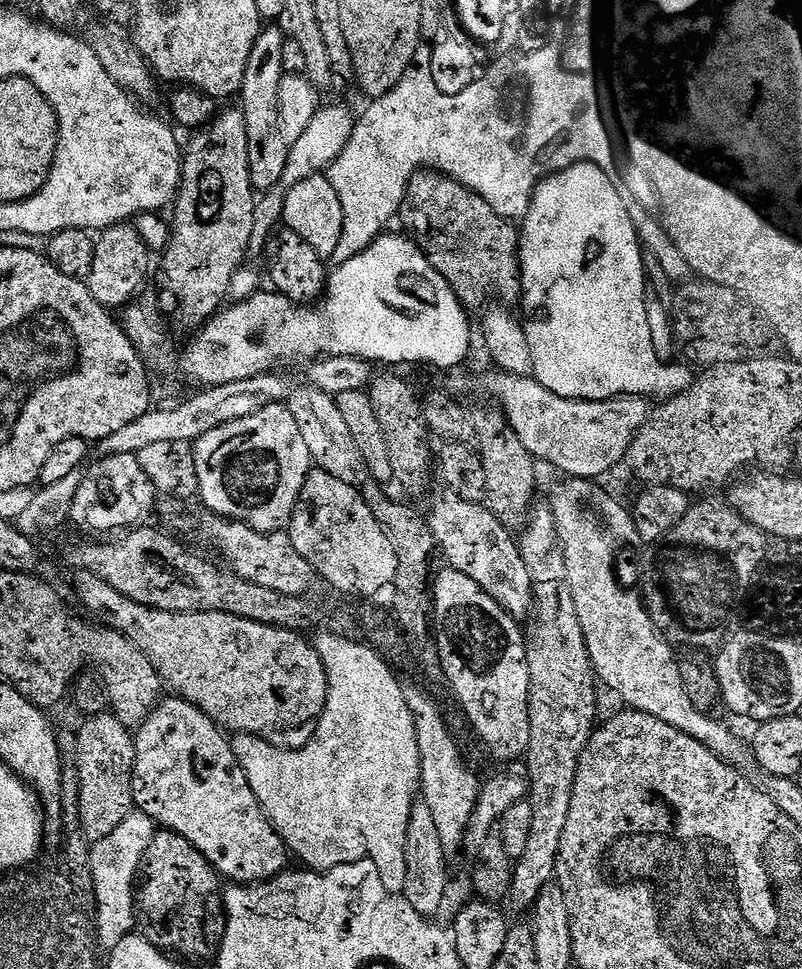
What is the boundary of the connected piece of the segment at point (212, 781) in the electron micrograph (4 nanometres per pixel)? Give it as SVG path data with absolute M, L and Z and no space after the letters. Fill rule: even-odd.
M161 699L150 718L139 728L134 736L136 741L136 777L134 778L134 794L132 795L132 799L135 807L139 811L145 812L152 820L155 820L161 829L177 832L179 836L189 840L225 881L232 884L245 885L262 884L265 880L273 880L275 876L279 876L281 872L289 867L288 860L290 861L290 853L288 846L284 843L284 839L276 833L276 827L270 823L268 815L264 813L264 808L258 802L258 798L254 794L254 790L250 786L250 782L246 778L242 766L238 762L236 751L232 748L229 737L225 735L220 725L214 723L207 711L204 713L202 709L195 708L195 703L192 700L171 699Z

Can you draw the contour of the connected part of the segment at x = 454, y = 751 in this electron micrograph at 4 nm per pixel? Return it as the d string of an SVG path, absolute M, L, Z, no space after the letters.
M411 686L405 687L404 697L416 716L423 807L434 818L435 828L445 847L454 850L463 842L464 835L470 832L472 815L476 809L476 802L480 799L482 784L479 779L476 781L468 773L468 768L460 757L460 748L448 733L448 724L444 721L443 714L436 709L435 702L422 689Z

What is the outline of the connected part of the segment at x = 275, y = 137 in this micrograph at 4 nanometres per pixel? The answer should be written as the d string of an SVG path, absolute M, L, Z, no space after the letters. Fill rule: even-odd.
M268 26L254 42L254 50L250 50L250 58L246 62L244 85L238 93L239 103L246 118L246 138L248 139L248 169L253 189L263 194L267 188L276 188L286 170L290 145L282 138L282 130L278 122L278 90L282 86L282 78L286 75L282 66L282 50L285 33L279 32L276 26Z

